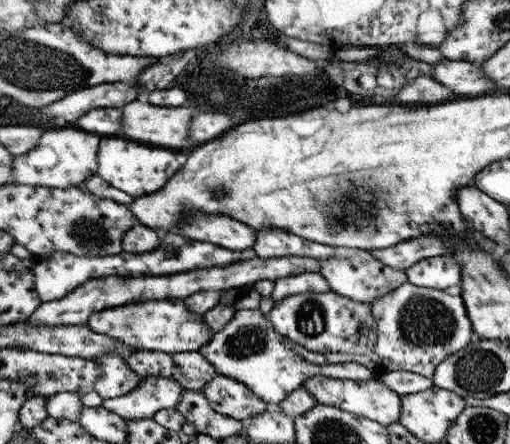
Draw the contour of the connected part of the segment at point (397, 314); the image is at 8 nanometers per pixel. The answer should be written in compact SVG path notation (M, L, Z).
M407 281L385 294L385 297L375 298L370 305L371 314L377 323L377 339L375 348L369 354L358 356L343 352L313 352L279 334L281 343L315 365L353 361L365 365L377 377L403 370L431 378L441 361L476 338L463 298L450 295L445 290L422 288Z

